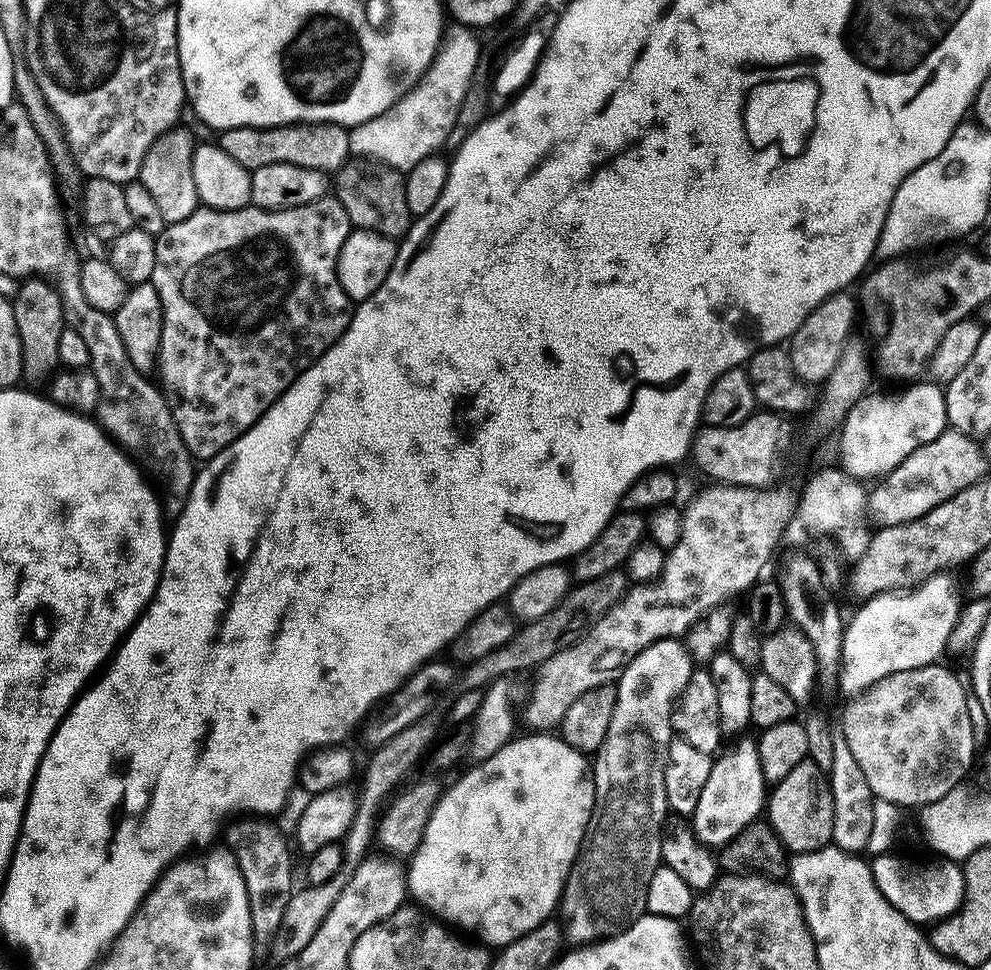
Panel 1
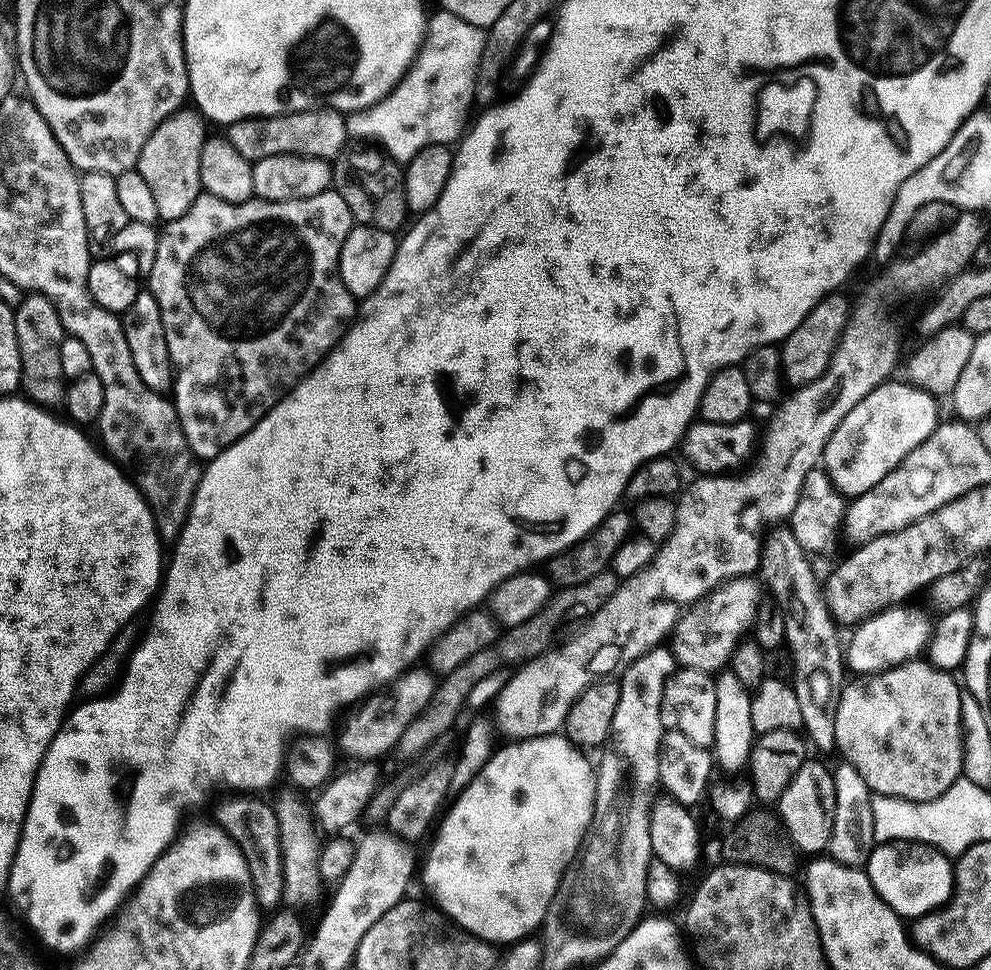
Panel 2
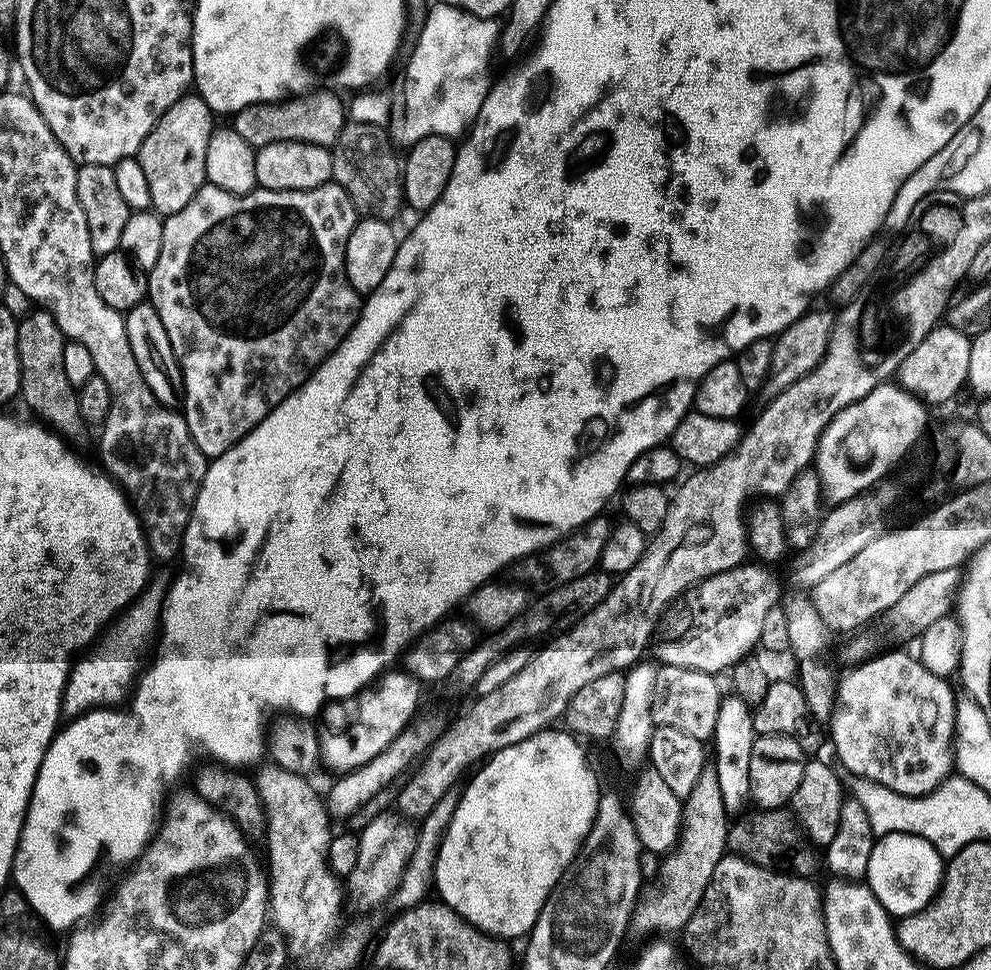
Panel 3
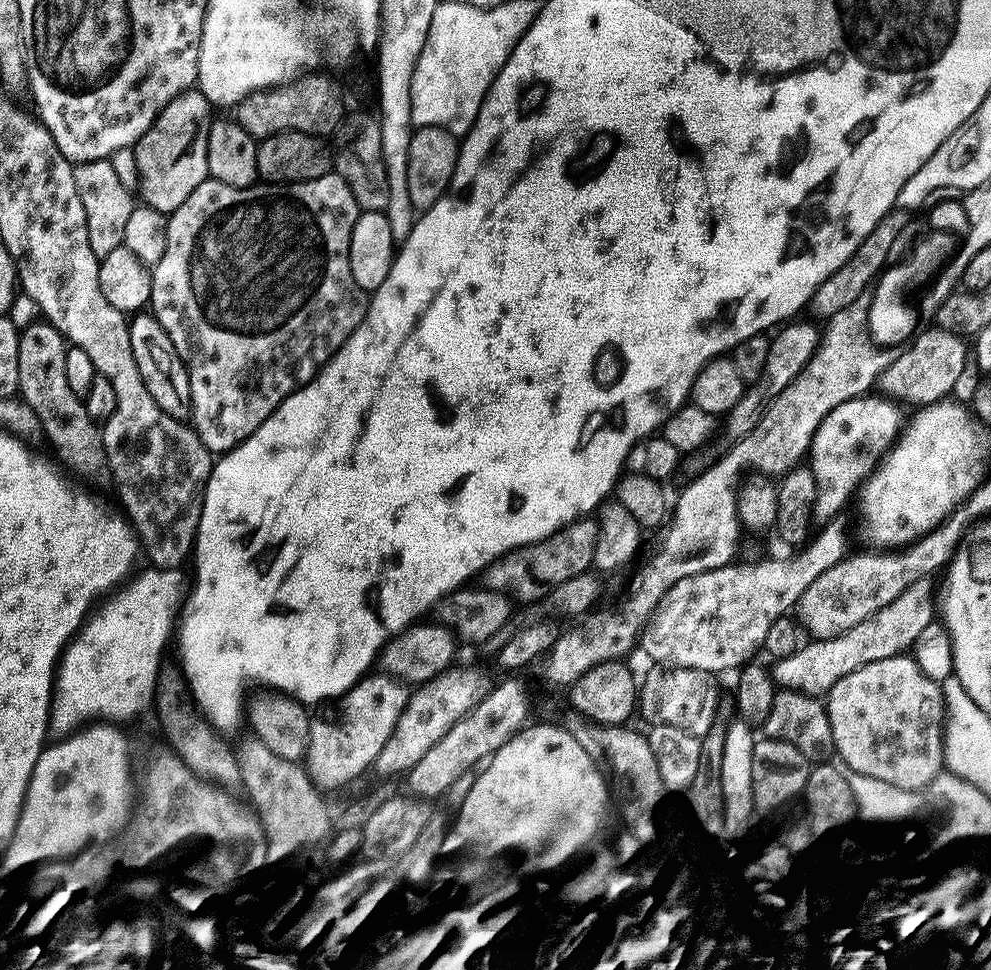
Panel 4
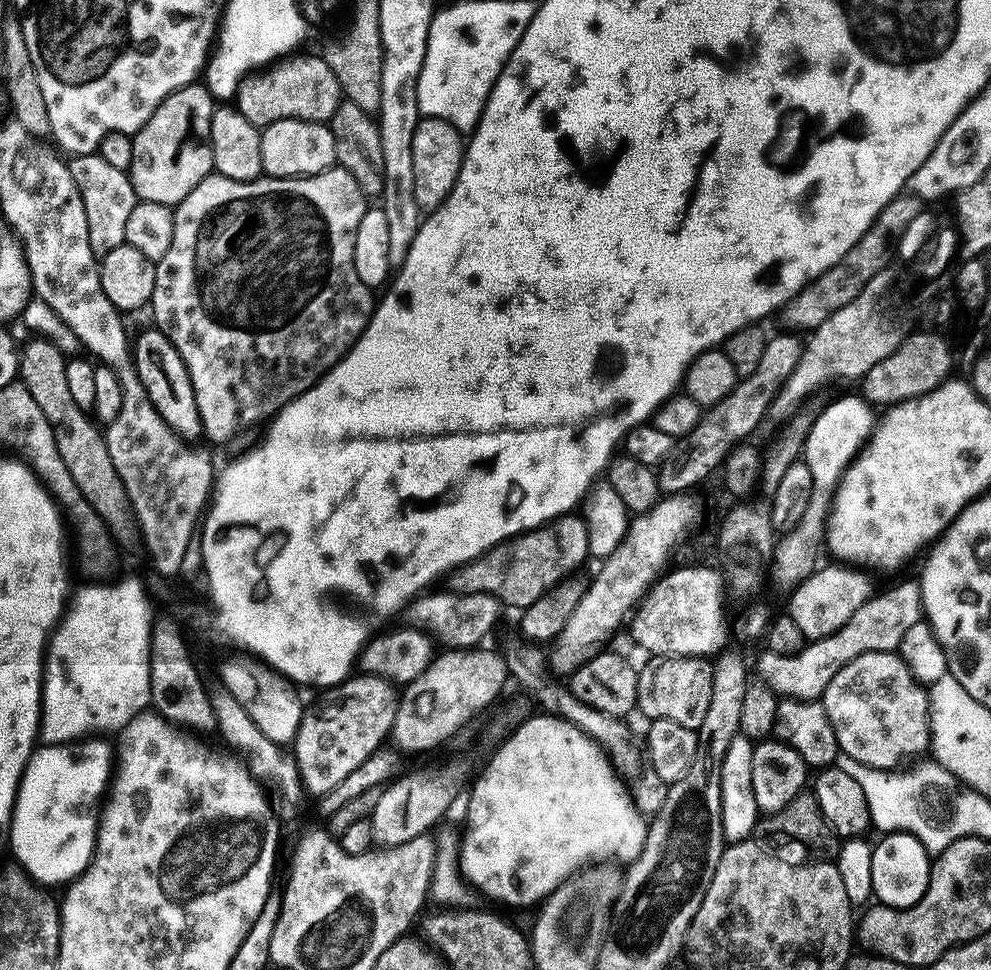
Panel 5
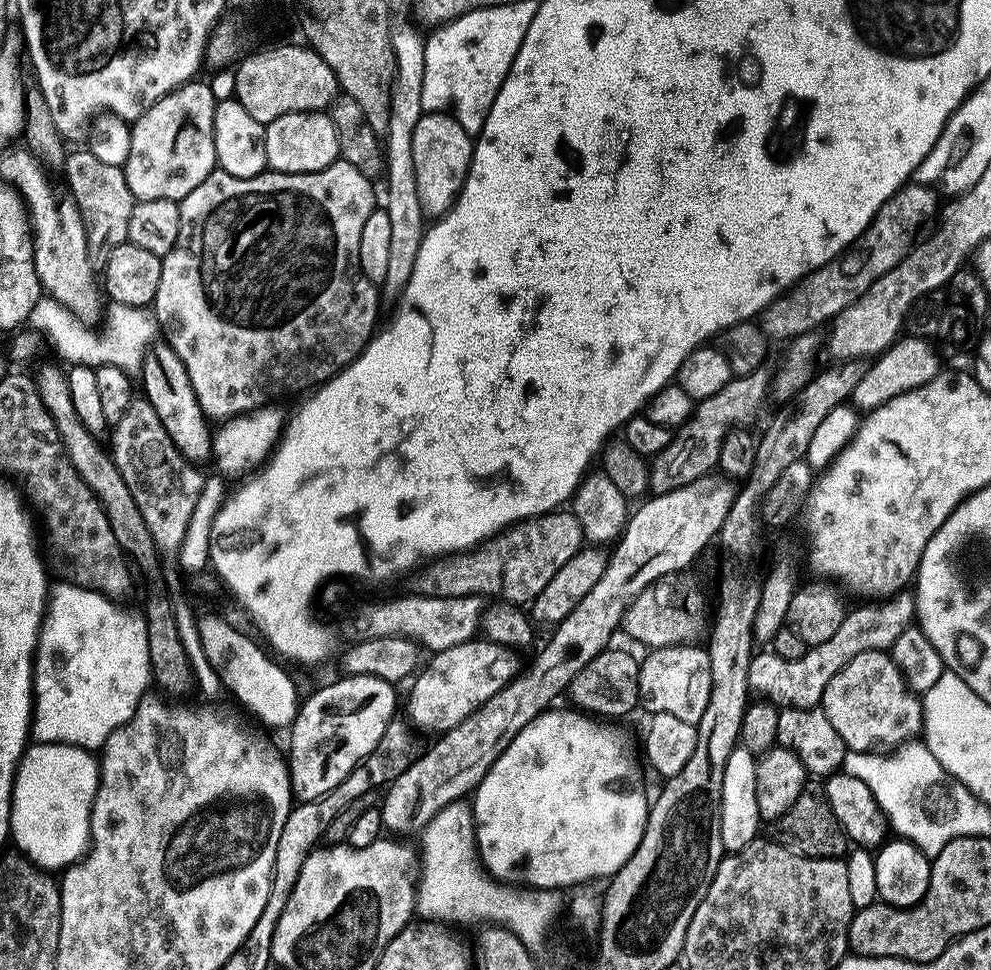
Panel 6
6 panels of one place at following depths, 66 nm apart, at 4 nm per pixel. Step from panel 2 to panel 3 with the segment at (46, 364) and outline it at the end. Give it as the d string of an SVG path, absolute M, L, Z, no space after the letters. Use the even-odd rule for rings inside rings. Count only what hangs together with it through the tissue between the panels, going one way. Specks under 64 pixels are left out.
M33 310L17 323L16 329L20 359L19 395L24 396L34 415L41 416L36 418L61 437L69 438L85 431L86 425L80 413L80 397L70 378L66 378L66 369L62 366L66 337L56 319L46 310Z

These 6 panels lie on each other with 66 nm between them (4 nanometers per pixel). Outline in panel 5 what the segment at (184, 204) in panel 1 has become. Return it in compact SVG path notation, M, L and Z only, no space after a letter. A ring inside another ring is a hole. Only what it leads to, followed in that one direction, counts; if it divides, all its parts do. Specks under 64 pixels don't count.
M193 82L185 88L179 88L177 92L171 92L161 106L162 110L158 110L158 114L153 114L148 119L150 126L131 137L130 175L140 200L175 206L181 204L186 194L190 194L190 190L194 190L194 186L198 186L198 182L205 180L213 171L212 143L208 139L214 98L203 83ZM188 126L196 134L194 138L190 138L190 144L196 144L196 152L190 152L190 156L188 152L182 152L180 146L180 140L184 138L184 130Z

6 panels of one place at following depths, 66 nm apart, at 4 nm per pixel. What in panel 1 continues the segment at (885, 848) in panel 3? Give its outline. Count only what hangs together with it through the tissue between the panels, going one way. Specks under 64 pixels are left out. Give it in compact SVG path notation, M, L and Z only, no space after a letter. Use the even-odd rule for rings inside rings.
M880 854L871 861L872 877L878 890L882 890L906 919L917 926L931 925L951 916L960 907L964 897L964 873L957 861L936 858L933 864L915 864L912 860L892 855Z

